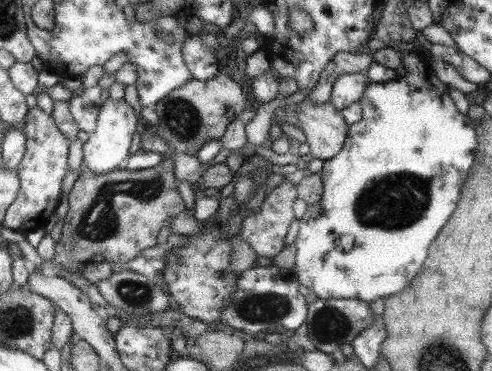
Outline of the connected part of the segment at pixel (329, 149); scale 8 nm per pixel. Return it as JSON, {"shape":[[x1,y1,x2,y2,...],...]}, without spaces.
{"shape":[[306,99,295,106,299,127,310,147,310,157,323,161,334,158,343,149,349,134,349,125,342,111,330,101,313,103]]}

